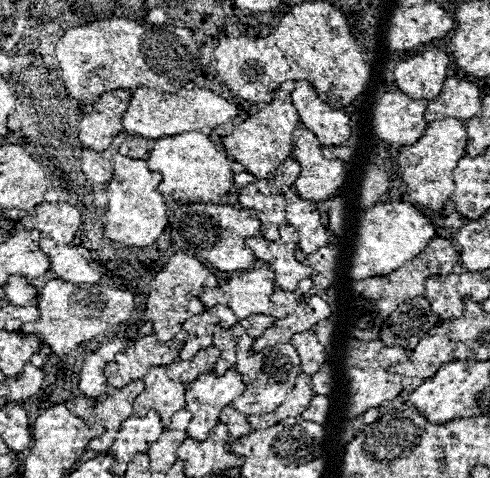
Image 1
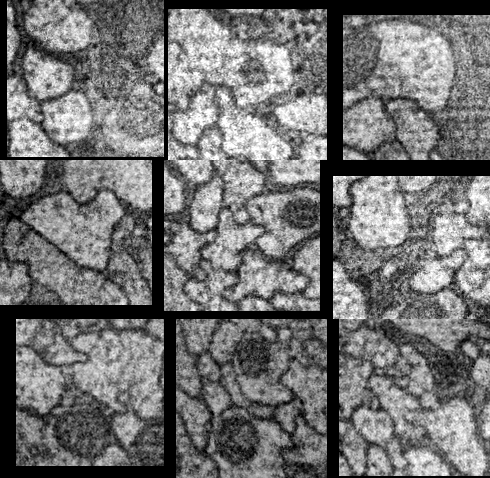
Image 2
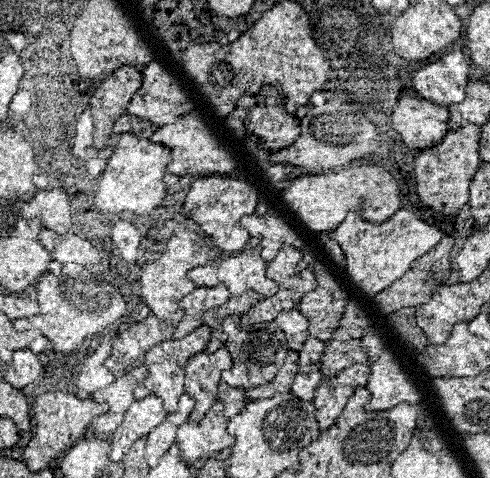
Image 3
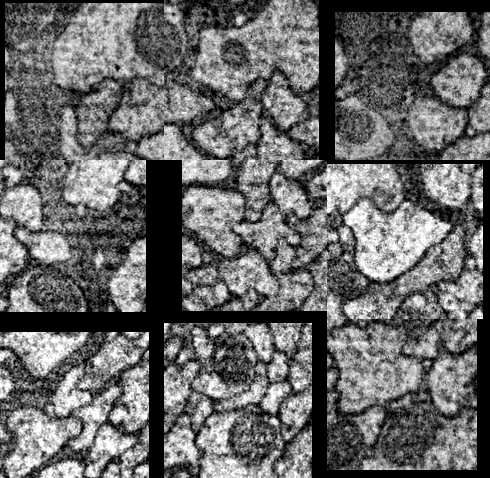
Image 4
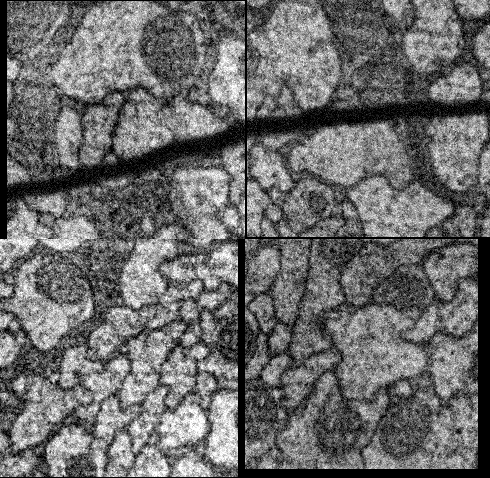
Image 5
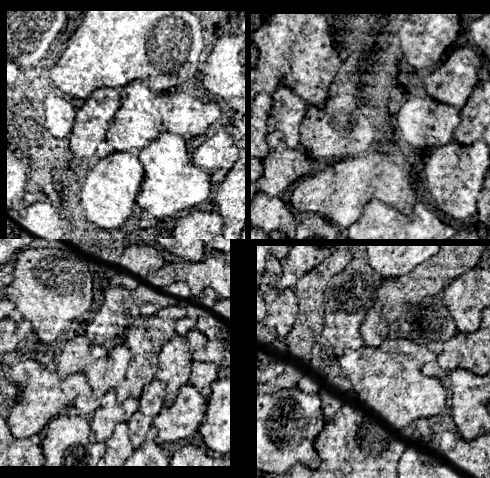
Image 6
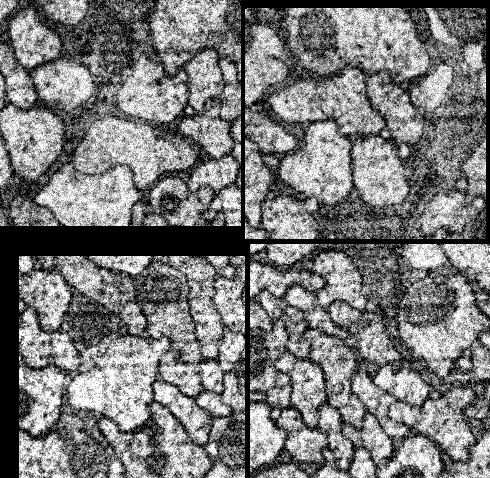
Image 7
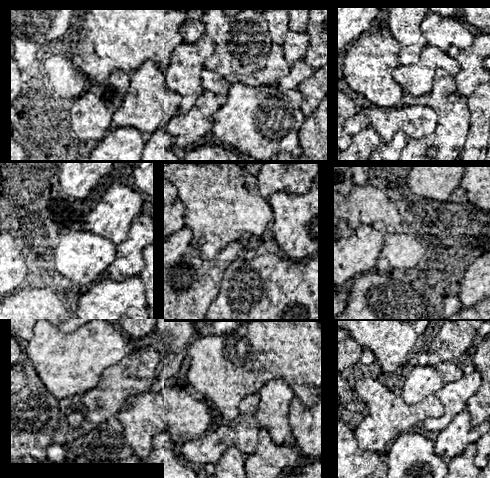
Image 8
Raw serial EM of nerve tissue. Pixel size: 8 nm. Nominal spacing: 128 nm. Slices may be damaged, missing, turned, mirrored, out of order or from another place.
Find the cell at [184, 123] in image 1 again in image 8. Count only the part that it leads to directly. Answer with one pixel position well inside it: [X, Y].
[154, 95]

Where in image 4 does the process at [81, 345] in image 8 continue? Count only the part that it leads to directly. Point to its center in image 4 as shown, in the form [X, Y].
[388, 244]

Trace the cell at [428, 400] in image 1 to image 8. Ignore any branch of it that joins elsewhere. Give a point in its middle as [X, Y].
[304, 225]

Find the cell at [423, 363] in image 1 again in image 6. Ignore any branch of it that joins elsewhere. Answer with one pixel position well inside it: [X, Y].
[474, 352]

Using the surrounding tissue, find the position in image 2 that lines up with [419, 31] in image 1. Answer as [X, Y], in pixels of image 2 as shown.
[52, 34]

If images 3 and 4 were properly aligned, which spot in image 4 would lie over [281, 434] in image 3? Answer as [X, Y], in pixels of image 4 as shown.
[248, 450]

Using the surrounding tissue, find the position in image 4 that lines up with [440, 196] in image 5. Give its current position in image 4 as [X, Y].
[433, 210]

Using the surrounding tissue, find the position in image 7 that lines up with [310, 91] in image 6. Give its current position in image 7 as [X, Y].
[177, 59]

